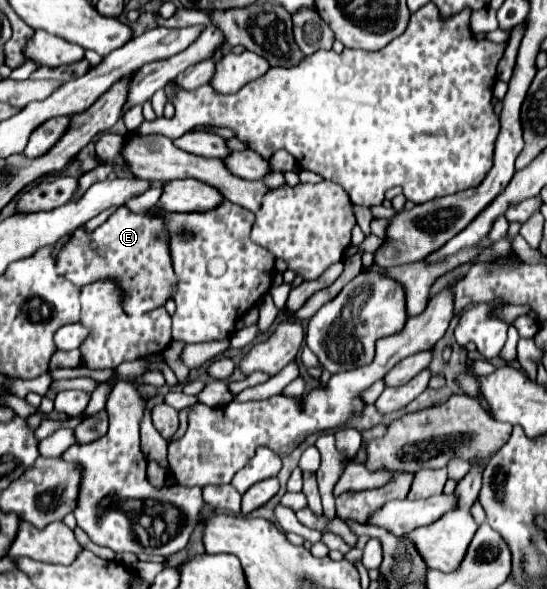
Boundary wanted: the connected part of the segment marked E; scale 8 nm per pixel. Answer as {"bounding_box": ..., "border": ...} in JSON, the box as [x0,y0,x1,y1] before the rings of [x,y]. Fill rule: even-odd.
{"bounding_box":[55,206,173,314],"border":[[[123,206],[93,232],[87,232],[85,226],[77,228],[73,236],[55,250],[55,262],[57,274],[73,284],[89,284],[105,276],[115,276],[125,292],[125,310],[131,314],[143,314],[171,298],[173,268],[165,244],[165,228],[161,228],[157,220],[145,220],[145,216],[133,214]]]}

